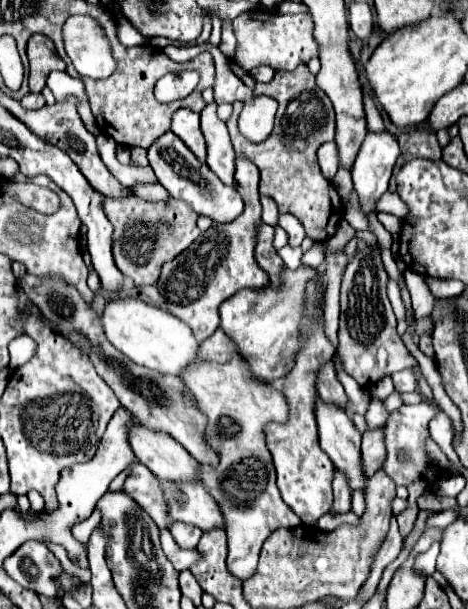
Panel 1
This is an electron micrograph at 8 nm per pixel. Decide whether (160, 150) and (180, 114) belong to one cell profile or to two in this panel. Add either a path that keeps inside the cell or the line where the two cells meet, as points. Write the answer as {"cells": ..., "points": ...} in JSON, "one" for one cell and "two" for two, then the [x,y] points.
{"cells":"two","points":[[170,130],[177,137],[180,137],[181,141],[185,142],[185,145],[199,158],[199,161],[205,162]]}

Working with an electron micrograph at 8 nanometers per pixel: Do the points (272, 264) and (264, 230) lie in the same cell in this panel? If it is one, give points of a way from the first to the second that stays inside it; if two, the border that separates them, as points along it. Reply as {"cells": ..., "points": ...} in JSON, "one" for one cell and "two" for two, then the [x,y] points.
{"cells":"one","points":[[267,245]]}

